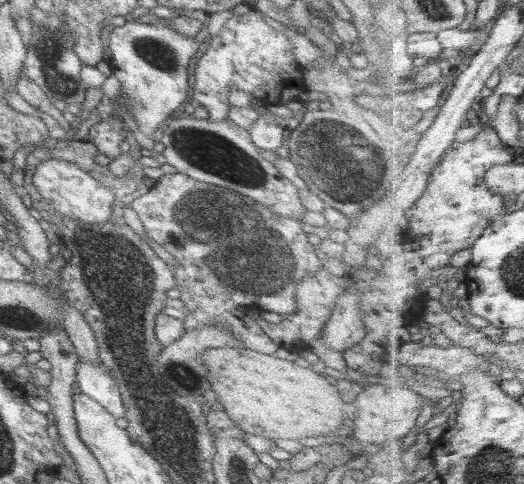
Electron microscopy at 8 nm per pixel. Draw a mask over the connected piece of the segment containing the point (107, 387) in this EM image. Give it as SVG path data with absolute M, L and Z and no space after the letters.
M80 362L76 364L75 391L97 402L115 419L124 416L119 390L111 375L101 364Z

